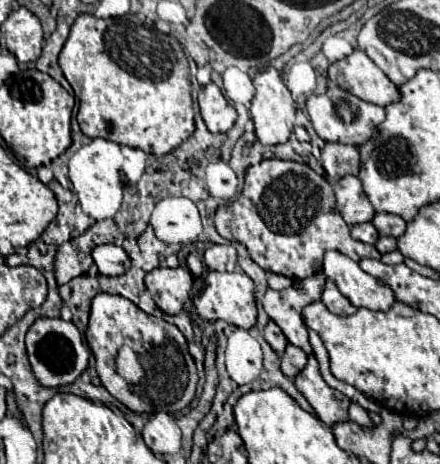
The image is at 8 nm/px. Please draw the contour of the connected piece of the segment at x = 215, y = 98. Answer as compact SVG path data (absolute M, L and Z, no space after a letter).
M210 82L208 86L202 88L202 92L198 96L198 104L200 104L200 112L202 112L202 118L208 126L208 130L228 132L234 126L236 110L224 98L224 94L220 92L220 88L214 82Z

